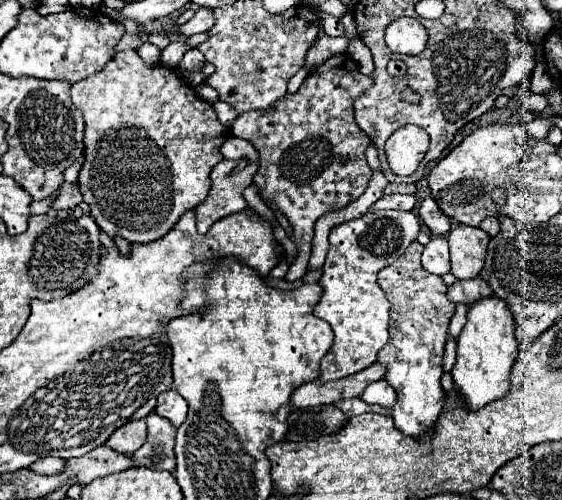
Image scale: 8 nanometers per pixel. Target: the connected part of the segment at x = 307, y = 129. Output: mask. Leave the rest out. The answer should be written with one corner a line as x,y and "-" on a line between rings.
337,54
337,56
331,56
325,64
321,64
315,72
311,72
295,94
287,94
269,110
243,112
231,124
233,136
249,140
259,152
261,168
255,174
253,184
257,186
261,198
271,200
287,216
287,220
293,226
291,240
297,244
299,254
285,276
287,282
295,282
303,278
307,272
315,220
327,212
345,208
347,204
357,200
365,192
371,180
371,168
365,160
365,150
371,142
369,142
369,136
355,124
355,118
353,118
353,102
357,94
363,94
371,86
371,82
373,80
369,76
363,76
359,72
357,64
353,62
349,54

